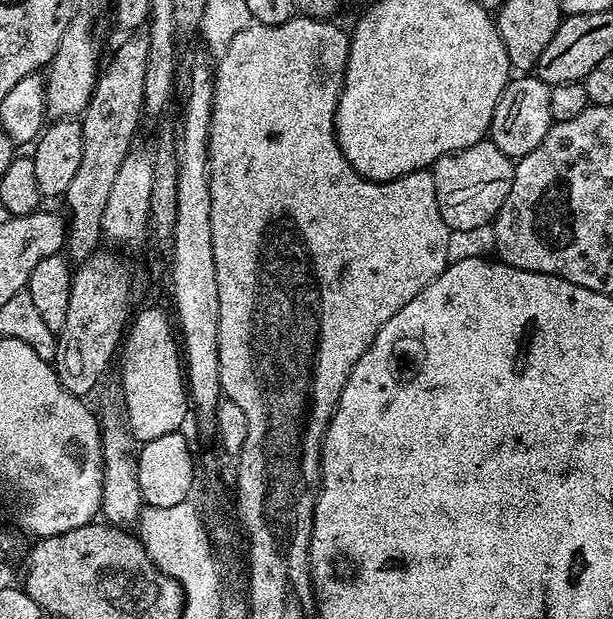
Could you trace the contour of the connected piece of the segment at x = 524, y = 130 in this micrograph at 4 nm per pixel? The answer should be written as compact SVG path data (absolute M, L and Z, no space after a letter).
M534 73L511 78L506 84L504 93L492 113L488 139L511 161L524 158L528 153L532 153L532 149L536 149L536 145L540 145L540 141L544 141L551 123L554 122L549 101L550 89L551 84Z

